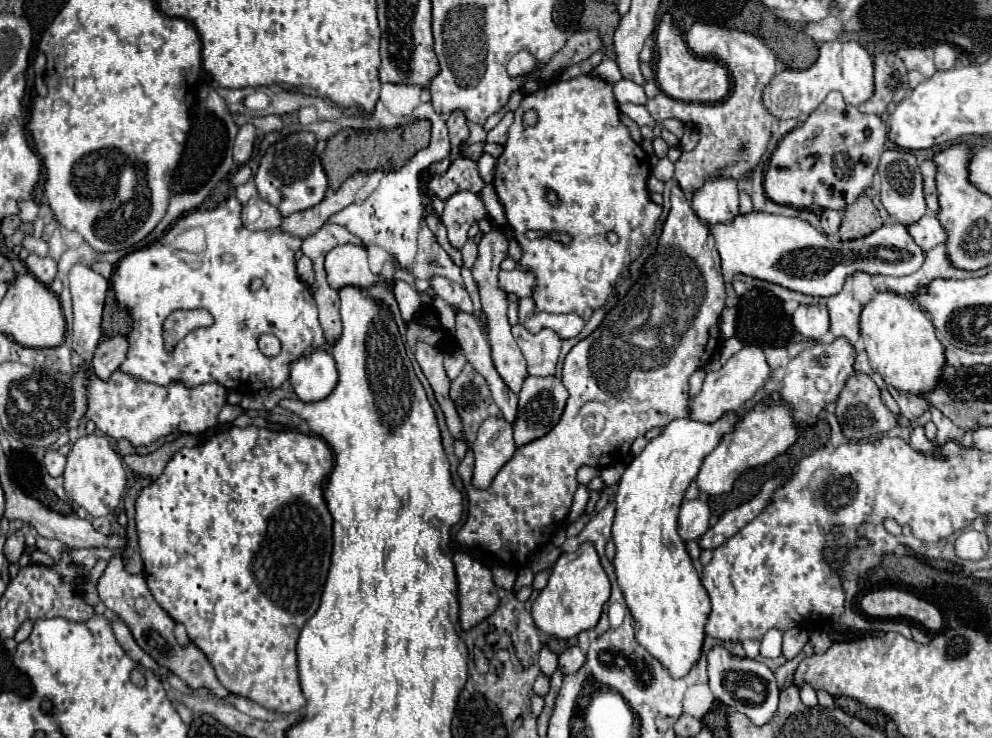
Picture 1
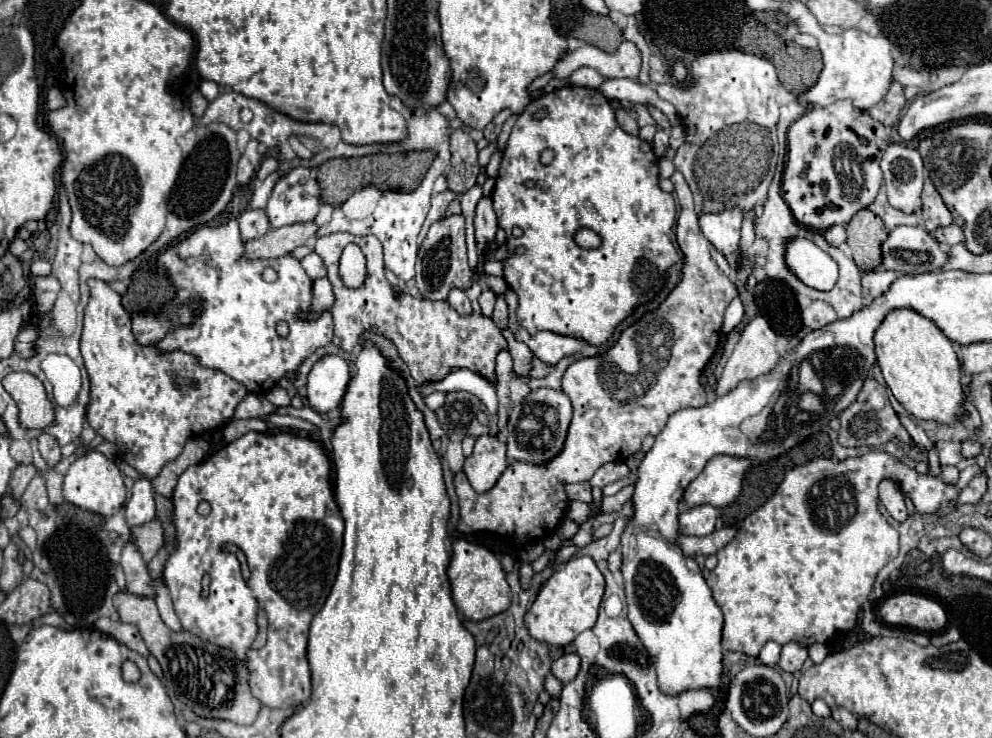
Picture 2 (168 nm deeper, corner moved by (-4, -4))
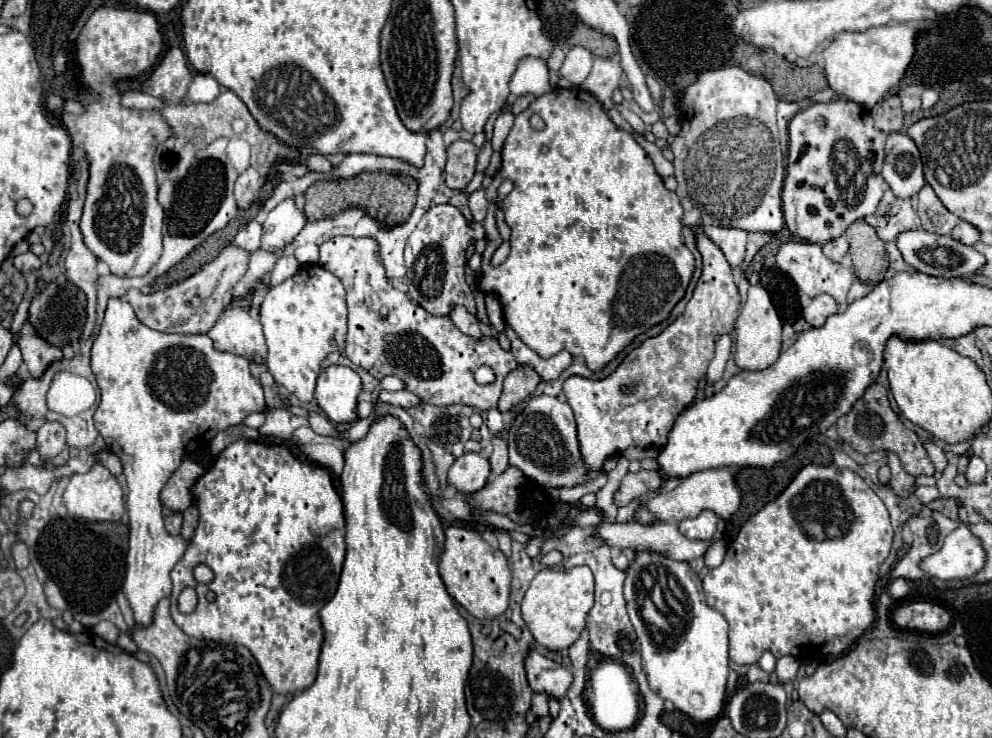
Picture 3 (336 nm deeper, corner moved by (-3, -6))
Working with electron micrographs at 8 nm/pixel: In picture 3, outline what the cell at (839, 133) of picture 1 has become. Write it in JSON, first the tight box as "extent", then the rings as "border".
{"extent":[783,100,887,244],"border":[[[851,100],[813,104],[789,122],[789,166],[783,182],[783,216],[791,234],[825,244],[855,220],[877,210],[883,196],[881,166],[887,134],[877,130],[869,110]]]}

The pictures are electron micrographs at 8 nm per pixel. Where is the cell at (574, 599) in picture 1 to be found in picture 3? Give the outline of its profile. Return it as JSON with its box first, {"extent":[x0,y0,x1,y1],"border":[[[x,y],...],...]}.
{"extent":[521,566,593,650],"border":[[[575,566],[571,570],[541,570],[533,578],[521,604],[523,620],[535,642],[547,650],[567,650],[587,624],[587,614],[593,608],[593,588],[593,572],[585,566]]]}

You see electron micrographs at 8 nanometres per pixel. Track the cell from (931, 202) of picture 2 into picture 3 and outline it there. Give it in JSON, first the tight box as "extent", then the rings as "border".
{"extent":[917,184,959,236],"border":[[[925,184],[919,190],[917,198],[919,198],[917,216],[921,220],[921,228],[927,232],[933,232],[933,234],[939,234],[939,236],[951,234],[951,230],[959,224],[959,218],[941,204],[941,200],[933,192],[933,188],[929,184]]]}

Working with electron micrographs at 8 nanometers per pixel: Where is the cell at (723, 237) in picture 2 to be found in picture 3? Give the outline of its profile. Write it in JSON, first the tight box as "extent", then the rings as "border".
{"extent":[703,226,747,266],"border":[[[703,226],[703,234],[709,236],[725,254],[727,262],[731,266],[739,266],[745,256],[745,244],[747,244],[747,232],[745,230],[733,230],[733,228],[721,228],[721,226]]]}

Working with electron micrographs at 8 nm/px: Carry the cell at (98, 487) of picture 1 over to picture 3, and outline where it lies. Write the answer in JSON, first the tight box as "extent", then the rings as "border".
{"extent":[63,464,125,522],"border":[[[93,464],[91,470],[85,474],[73,474],[69,478],[65,492],[63,492],[63,502],[65,502],[71,516],[83,518],[83,520],[117,522],[125,512],[123,490],[121,490],[117,478],[103,464]]]}

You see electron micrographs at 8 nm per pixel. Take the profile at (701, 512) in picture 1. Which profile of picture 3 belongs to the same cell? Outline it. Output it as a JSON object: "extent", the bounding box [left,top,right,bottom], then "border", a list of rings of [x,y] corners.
{"extent":[679,510,717,540],"border":[[[703,510],[695,518],[687,518],[679,524],[679,532],[691,540],[713,540],[717,516],[711,510]]]}

